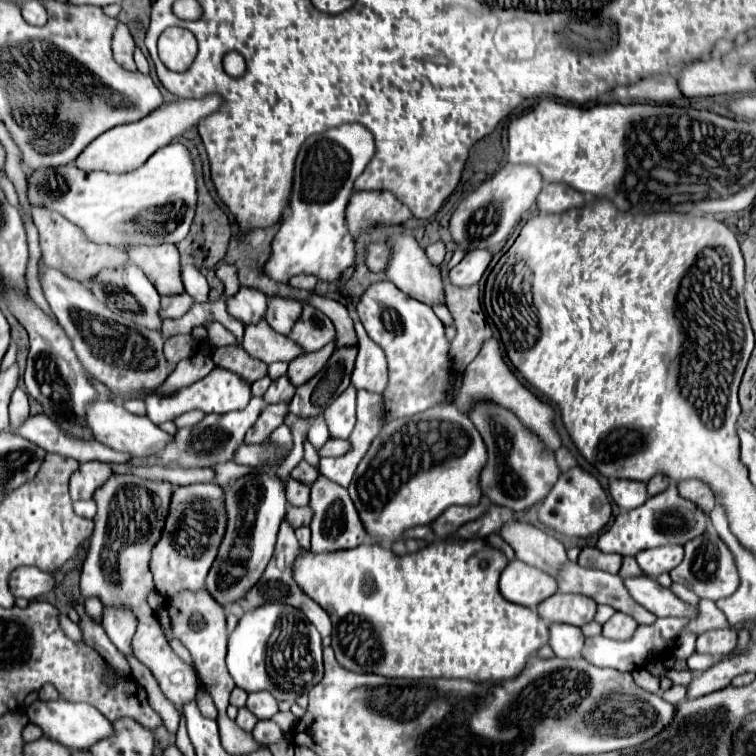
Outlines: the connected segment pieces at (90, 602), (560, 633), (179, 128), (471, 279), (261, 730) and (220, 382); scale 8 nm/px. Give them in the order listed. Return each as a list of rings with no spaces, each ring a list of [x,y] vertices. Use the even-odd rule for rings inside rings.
[[[86,599],[84,601],[84,609],[88,613],[88,617],[96,623],[102,623],[102,603],[98,599]]]
[[[552,623],[550,625],[550,647],[560,659],[580,657],[584,649],[584,635],[580,627]]]
[[[212,93],[204,95],[202,99],[174,99],[170,103],[160,105],[150,115],[146,115],[140,121],[118,125],[96,137],[76,159],[76,167],[84,171],[112,171],[112,173],[126,173],[136,167],[140,167],[152,153],[156,153],[160,147],[172,143],[174,137],[180,137],[184,131],[198,125],[200,119],[216,113],[224,105],[224,97]]]
[[[472,251],[468,253],[454,269],[450,269],[448,279],[452,285],[458,287],[468,287],[480,281],[480,277],[484,275],[488,263],[490,263],[492,255],[488,251]]]
[[[259,720],[252,735],[258,743],[264,743],[264,745],[272,745],[272,743],[278,743],[282,739],[280,727],[272,720]]]
[[[214,367],[204,379],[188,385],[188,387],[182,387],[180,391],[174,391],[172,395],[168,397],[158,397],[158,395],[148,395],[146,397],[146,411],[148,411],[148,419],[156,425],[168,421],[168,419],[174,419],[186,411],[192,411],[192,409],[200,409],[204,413],[218,413],[218,415],[224,415],[228,411],[234,411],[234,409],[244,409],[250,401],[250,387],[244,387],[244,383],[240,381],[240,377],[228,369],[222,369],[222,367]]]

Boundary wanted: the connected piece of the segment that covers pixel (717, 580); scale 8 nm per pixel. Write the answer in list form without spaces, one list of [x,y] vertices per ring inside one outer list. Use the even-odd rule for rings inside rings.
[[[712,527],[698,539],[692,539],[692,543],[686,543],[684,549],[686,549],[686,553],[684,553],[682,563],[670,571],[670,577],[674,583],[680,583],[680,585],[688,587],[690,591],[694,591],[696,595],[700,595],[704,599],[712,599],[712,601],[728,597],[736,591],[736,587],[740,585],[740,579],[736,573],[732,553],[728,551],[728,547],[724,547],[722,539],[716,535],[716,531]]]

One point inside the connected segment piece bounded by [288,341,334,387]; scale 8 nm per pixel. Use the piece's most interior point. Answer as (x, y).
(302, 368)

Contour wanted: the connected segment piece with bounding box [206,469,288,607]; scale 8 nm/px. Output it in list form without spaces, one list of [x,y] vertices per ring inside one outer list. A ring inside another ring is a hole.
[[[258,469],[258,471],[252,471],[252,473],[236,479],[230,485],[230,491],[224,489],[224,499],[226,499],[226,517],[228,517],[226,533],[220,543],[216,561],[206,577],[206,589],[218,603],[222,603],[226,607],[226,605],[234,603],[236,599],[240,599],[240,595],[244,595],[244,591],[248,591],[248,587],[252,587],[252,583],[256,583],[256,579],[260,579],[260,575],[264,573],[264,567],[272,559],[276,533],[278,533],[278,527],[286,515],[286,505],[288,505],[286,483],[276,475],[276,471]]]

